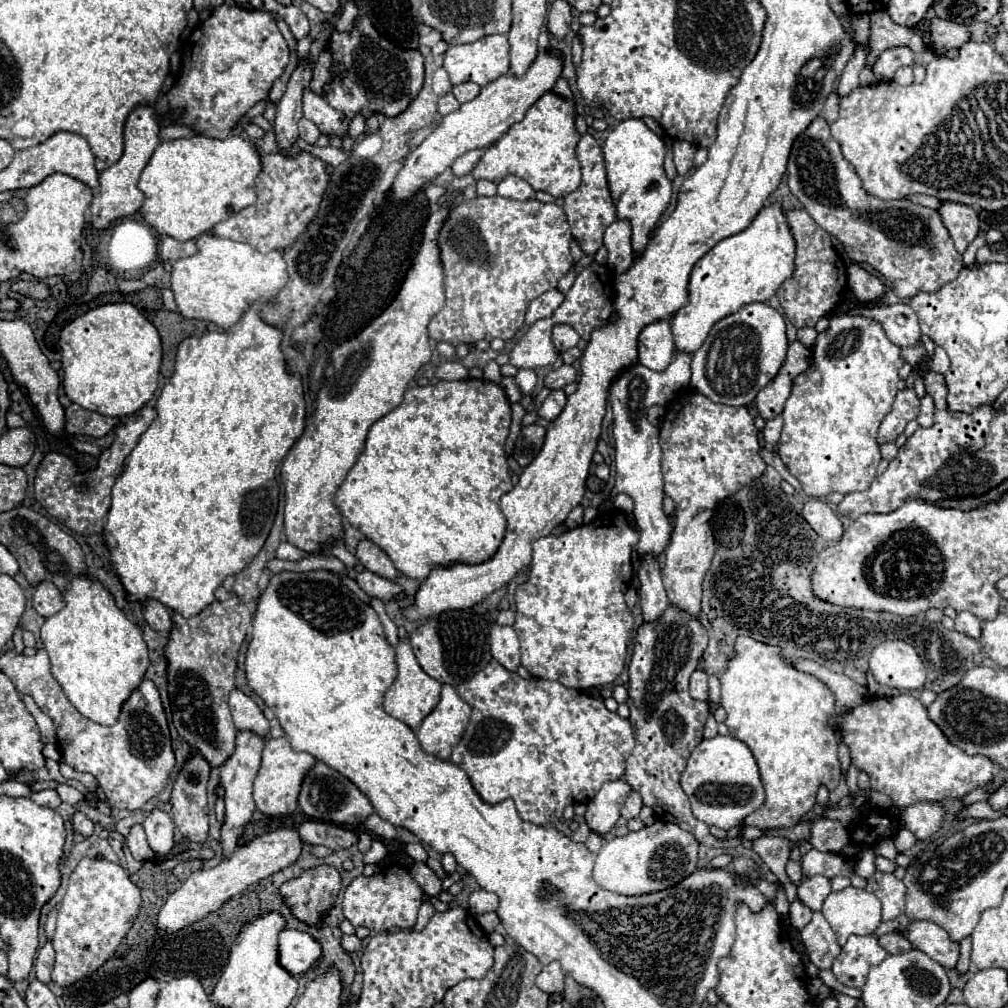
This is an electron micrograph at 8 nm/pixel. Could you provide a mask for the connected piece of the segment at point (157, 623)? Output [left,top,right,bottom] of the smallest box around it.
[143,600,173,632]

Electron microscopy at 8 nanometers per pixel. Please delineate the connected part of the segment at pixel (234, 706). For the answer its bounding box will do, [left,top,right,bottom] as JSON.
[229,690,269,738]

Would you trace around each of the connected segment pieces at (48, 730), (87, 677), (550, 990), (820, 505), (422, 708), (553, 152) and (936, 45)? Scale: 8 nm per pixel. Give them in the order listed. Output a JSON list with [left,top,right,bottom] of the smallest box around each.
[[23,696,55,744],[41,576,149,726],[537,962,563,994],[803,498,843,540],[383,640,441,730],[473,92,581,196],[925,18,969,54]]

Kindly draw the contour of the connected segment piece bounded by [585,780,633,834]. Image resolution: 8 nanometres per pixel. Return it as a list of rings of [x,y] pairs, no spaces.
[[[613,780],[605,782],[605,786],[597,792],[597,796],[587,804],[585,820],[593,832],[607,834],[617,818],[619,810],[625,804],[625,798],[631,794],[631,786],[625,780]]]

